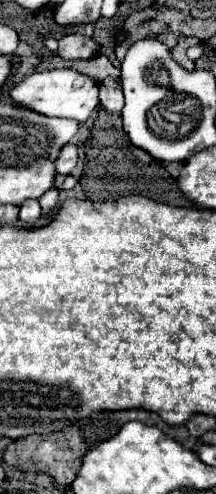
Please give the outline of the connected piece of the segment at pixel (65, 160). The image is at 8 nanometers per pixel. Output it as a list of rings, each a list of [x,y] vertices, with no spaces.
[[[66,144],[62,150],[60,150],[60,154],[58,154],[58,158],[56,158],[56,172],[58,174],[70,174],[72,172],[72,168],[76,166],[76,162],[78,162],[78,152],[76,152],[76,146],[72,146],[72,144]]]

